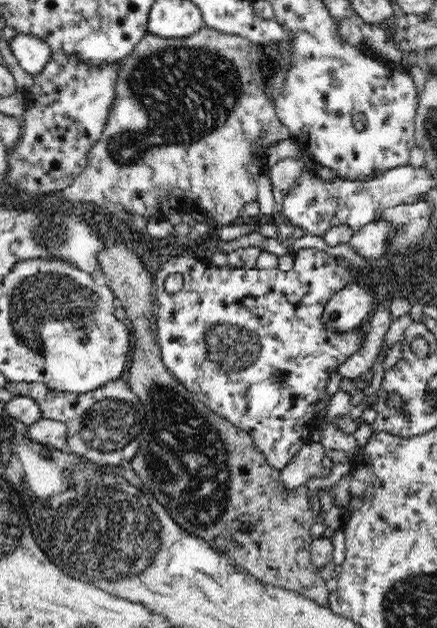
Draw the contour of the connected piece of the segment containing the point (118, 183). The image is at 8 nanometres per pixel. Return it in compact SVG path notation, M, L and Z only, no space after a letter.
M203 26L197 33L189 37L157 37L151 33L144 35L143 39L135 46L135 49L119 61L119 73L115 83L113 105L109 109L109 117L106 118L103 133L99 141L93 144L88 155L88 164L84 171L75 178L73 184L61 191L60 204L91 202L96 203L100 210L105 210L118 221L124 228L134 230L129 226L129 215L151 218L163 218L170 209L178 210L186 203L191 203L199 208L207 216L211 216L219 226L235 224L242 217L243 207L258 199L258 180L266 170L267 148L278 141L285 141L291 137L289 128L282 123L276 114L274 102L254 82L251 76L251 61L253 54L249 52L253 43L247 37L241 37L233 33L221 33L217 29Z

